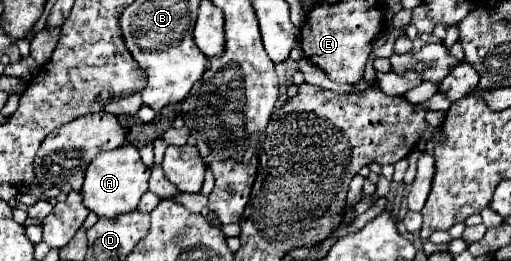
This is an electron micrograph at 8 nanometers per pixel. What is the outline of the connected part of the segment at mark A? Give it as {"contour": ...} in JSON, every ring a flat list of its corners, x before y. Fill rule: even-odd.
{"contour":[[131,144,119,146,115,150,107,150,87,166,85,182,81,188,83,204,87,210,95,212,97,216,107,216,113,218,115,214,125,214,137,210,137,204,141,196,147,192,147,182,149,182,151,170,141,162,139,150]]}

